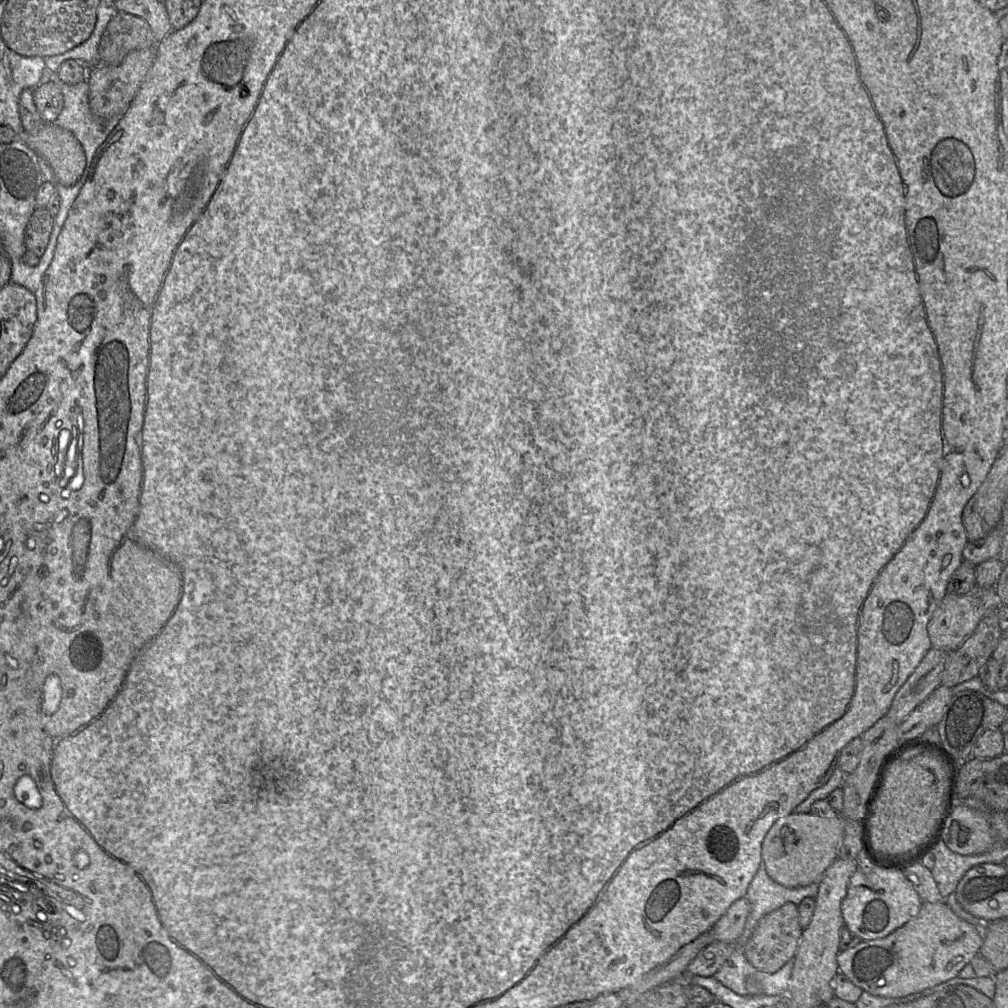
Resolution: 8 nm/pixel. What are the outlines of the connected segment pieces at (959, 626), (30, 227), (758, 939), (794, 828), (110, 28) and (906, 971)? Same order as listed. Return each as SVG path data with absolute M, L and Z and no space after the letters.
M975 585L964 595L946 593L927 625L931 646L945 652L956 650L975 631L982 618L1000 605L995 587Z
M36 208L25 229L25 246L41 257L49 241L54 218L46 208Z
M788 902L763 916L745 944L744 954L748 962L761 972L775 973L793 959L803 932L799 922L798 906Z
M790 813L789 815L785 817L779 818L770 828L770 830L767 832L763 842L762 842L762 861L765 864L766 871L768 875L777 883L788 887L788 888L795 888L795 887L803 887L807 886L811 883L817 882L819 883L822 875L826 871L826 869L837 859L838 853L840 850L840 847L843 842L843 836L844 836L844 819L837 815L835 817L820 817L817 815L814 815L812 813Z
M117 12L101 36L95 65L117 66L132 51L155 47L156 44L151 28L144 19Z
M945 900L923 902L918 915L881 939L861 941L837 955L839 972L872 995L905 997L958 977L965 965L980 954L983 931L958 917Z

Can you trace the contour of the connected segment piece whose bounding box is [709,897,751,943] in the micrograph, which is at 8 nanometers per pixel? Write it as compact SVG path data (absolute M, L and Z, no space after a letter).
M742 897L736 900L709 930L714 941L735 943L743 933L751 904Z

